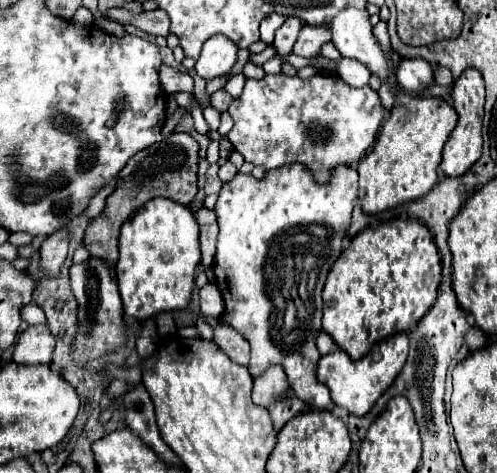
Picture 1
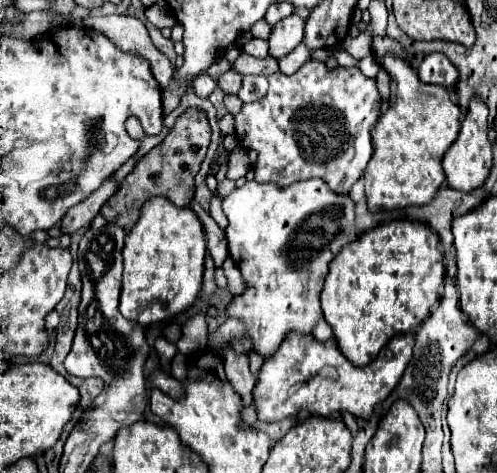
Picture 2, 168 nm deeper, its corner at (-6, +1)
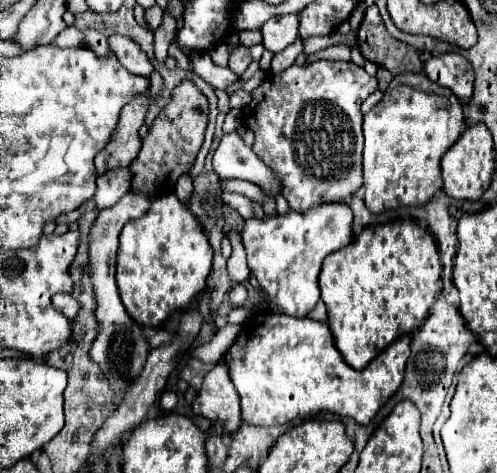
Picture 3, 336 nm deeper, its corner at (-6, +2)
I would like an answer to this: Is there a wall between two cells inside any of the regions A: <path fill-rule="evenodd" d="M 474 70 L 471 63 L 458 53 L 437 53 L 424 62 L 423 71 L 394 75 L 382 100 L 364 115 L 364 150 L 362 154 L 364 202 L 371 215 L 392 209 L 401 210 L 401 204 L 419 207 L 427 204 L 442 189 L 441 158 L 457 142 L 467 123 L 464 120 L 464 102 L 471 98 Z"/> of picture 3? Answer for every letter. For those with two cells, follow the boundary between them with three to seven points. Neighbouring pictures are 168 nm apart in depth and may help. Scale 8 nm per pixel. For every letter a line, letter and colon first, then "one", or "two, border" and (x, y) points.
A: two, border (423, 70), (430, 79), (444, 87), (448, 87), (463, 102)

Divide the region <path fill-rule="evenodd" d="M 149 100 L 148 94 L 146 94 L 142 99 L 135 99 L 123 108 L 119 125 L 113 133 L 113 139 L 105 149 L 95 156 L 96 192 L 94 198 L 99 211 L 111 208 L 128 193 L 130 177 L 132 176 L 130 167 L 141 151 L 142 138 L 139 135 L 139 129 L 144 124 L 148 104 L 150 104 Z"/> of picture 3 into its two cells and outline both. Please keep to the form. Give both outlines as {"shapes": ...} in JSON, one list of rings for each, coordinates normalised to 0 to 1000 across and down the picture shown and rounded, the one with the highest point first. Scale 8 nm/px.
{"shapes":[[[[294,199],[286,209],[272,209],[247,228],[227,294],[191,330],[193,376],[211,370],[215,362],[264,353],[284,319],[280,273],[290,262],[300,211]]],[[[262,353],[215,362],[211,370],[193,376],[189,412],[195,444],[213,444],[231,433],[241,419],[254,414],[262,391],[266,362]]]]}

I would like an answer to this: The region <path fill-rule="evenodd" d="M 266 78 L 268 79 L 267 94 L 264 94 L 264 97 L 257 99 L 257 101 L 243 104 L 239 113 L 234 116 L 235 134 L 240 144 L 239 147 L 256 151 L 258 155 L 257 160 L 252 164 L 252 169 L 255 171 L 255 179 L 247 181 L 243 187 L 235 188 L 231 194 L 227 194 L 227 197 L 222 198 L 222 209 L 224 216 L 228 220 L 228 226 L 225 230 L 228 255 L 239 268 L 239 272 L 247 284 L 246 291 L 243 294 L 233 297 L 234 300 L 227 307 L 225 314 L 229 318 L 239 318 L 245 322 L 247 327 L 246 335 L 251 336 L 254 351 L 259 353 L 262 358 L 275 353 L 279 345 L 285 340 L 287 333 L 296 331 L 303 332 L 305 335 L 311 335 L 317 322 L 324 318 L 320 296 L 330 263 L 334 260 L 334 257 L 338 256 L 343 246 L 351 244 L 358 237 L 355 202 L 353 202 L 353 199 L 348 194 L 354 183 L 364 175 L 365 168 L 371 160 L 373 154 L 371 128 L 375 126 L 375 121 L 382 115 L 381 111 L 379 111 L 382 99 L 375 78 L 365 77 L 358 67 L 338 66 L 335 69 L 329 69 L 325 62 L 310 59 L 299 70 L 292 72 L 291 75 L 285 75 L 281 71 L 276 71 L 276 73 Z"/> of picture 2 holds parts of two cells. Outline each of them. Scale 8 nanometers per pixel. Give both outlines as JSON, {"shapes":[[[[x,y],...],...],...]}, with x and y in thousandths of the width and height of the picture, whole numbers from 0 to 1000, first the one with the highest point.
{"shapes":[[[[624,125],[610,135],[602,148],[588,152],[586,159],[573,159],[565,150],[555,150],[535,163],[539,167],[539,190],[531,205],[517,209],[517,214],[497,216],[489,220],[481,239],[473,243],[471,264],[473,283],[483,313],[495,317],[509,317],[517,323],[517,338],[507,347],[507,357],[513,362],[513,383],[521,387],[545,385],[557,395],[569,400],[579,395],[579,391],[592,389],[600,383],[618,383],[620,378],[642,376],[642,381],[654,383],[668,408],[678,408],[684,412],[700,412],[706,404],[712,387],[732,370],[734,355],[742,340],[746,338],[751,326],[751,307],[746,298],[746,271],[755,266],[755,256],[763,252],[769,243],[763,235],[767,224],[767,203],[761,192],[761,184],[753,167],[734,163],[730,152],[720,146],[720,142],[674,142],[674,146],[662,146],[662,140],[654,131],[642,129],[638,125]]],[[[642,376],[600,383],[569,400],[545,385],[501,381],[447,419],[447,442],[457,459],[453,486],[459,539],[481,567],[497,607],[489,622],[471,626],[453,664],[487,674],[505,710],[511,742],[533,757],[553,746],[581,702],[626,708],[634,687],[652,672],[644,626],[664,556],[690,520],[720,501],[714,427],[704,412],[668,408],[654,383]]]]}

